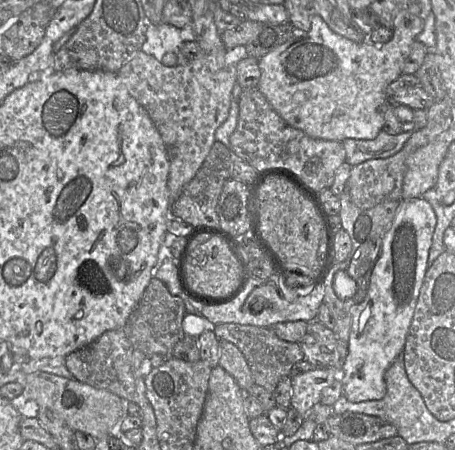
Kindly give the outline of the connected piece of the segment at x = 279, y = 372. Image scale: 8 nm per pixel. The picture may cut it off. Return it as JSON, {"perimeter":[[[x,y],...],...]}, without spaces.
{"perimeter":[[[221,323],[215,326],[214,333],[219,341],[228,341],[238,347],[247,361],[255,384],[271,393],[274,393],[282,378],[290,375],[292,366],[305,358],[298,342],[280,339],[271,327]]]}

